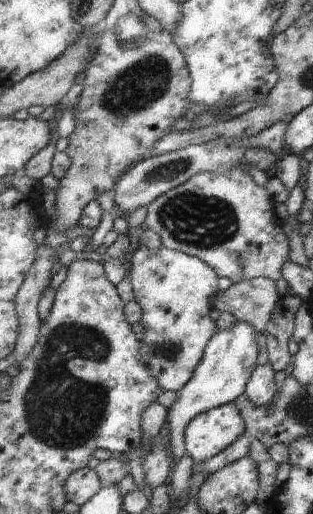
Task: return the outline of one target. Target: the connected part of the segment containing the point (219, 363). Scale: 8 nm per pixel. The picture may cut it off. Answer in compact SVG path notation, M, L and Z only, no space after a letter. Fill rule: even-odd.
M238 322L230 330L219 331L209 342L192 380L176 393L177 397L169 408L167 422L175 462L187 453L185 432L194 418L220 405L234 403L244 396L253 372L258 367L259 336L260 333L251 324Z

